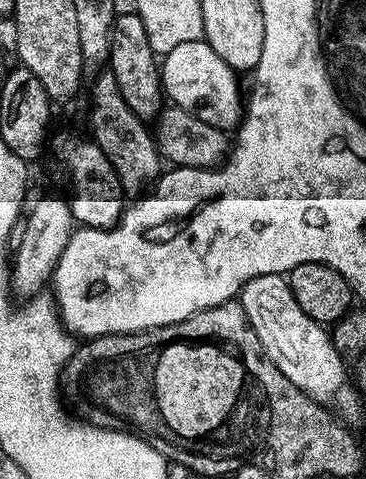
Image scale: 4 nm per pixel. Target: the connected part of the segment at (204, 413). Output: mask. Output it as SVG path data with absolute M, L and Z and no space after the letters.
M175 342L163 347L153 374L154 396L166 427L173 436L191 441L207 438L221 425L244 386L245 375L238 359L209 342Z

